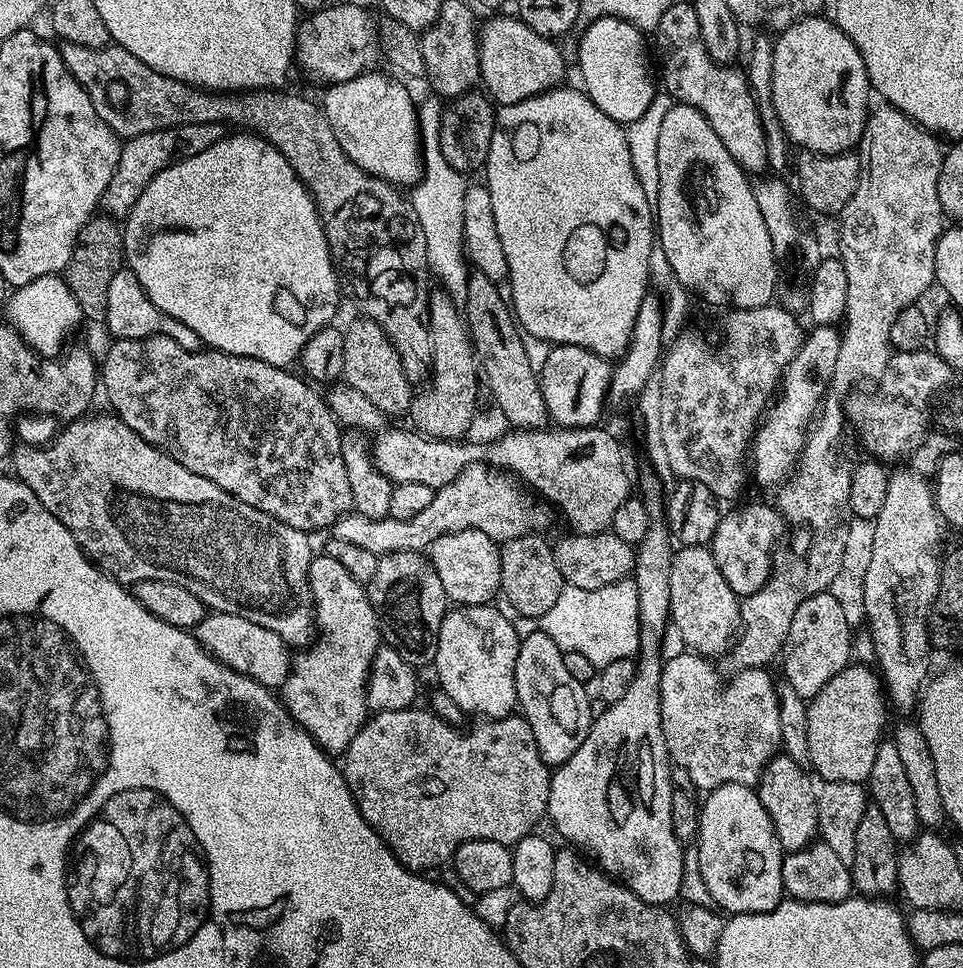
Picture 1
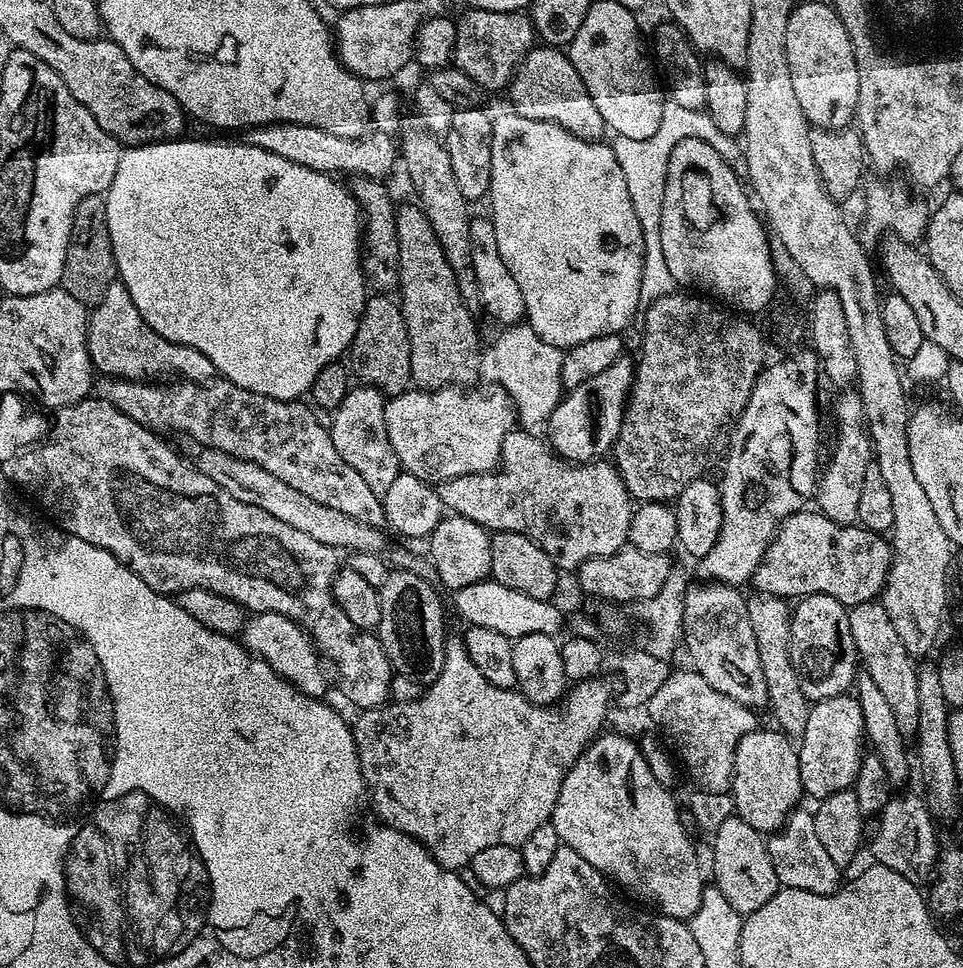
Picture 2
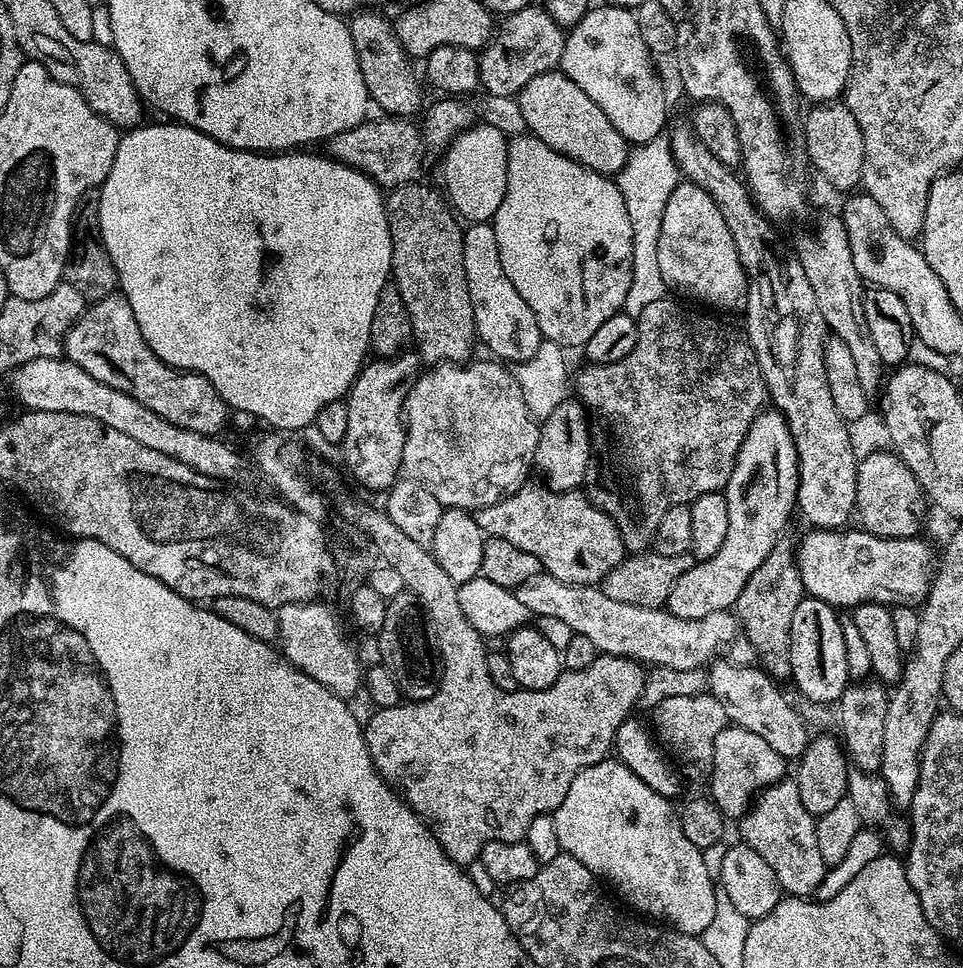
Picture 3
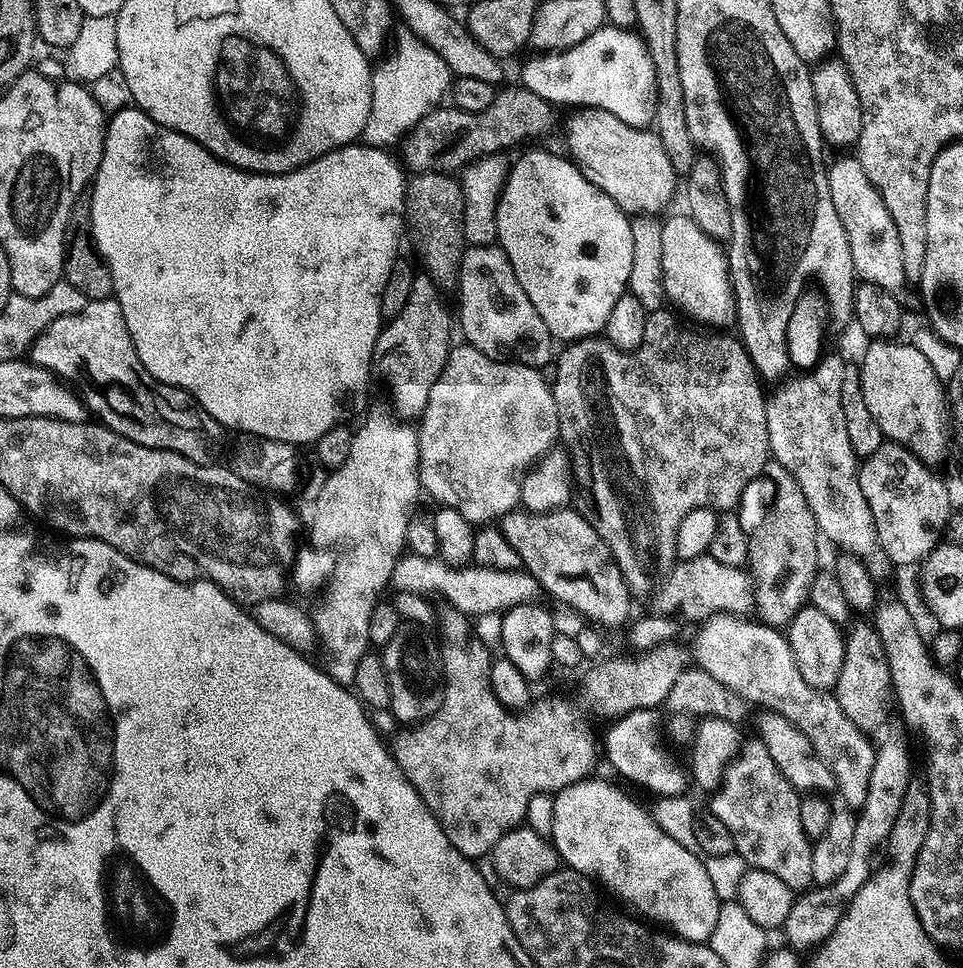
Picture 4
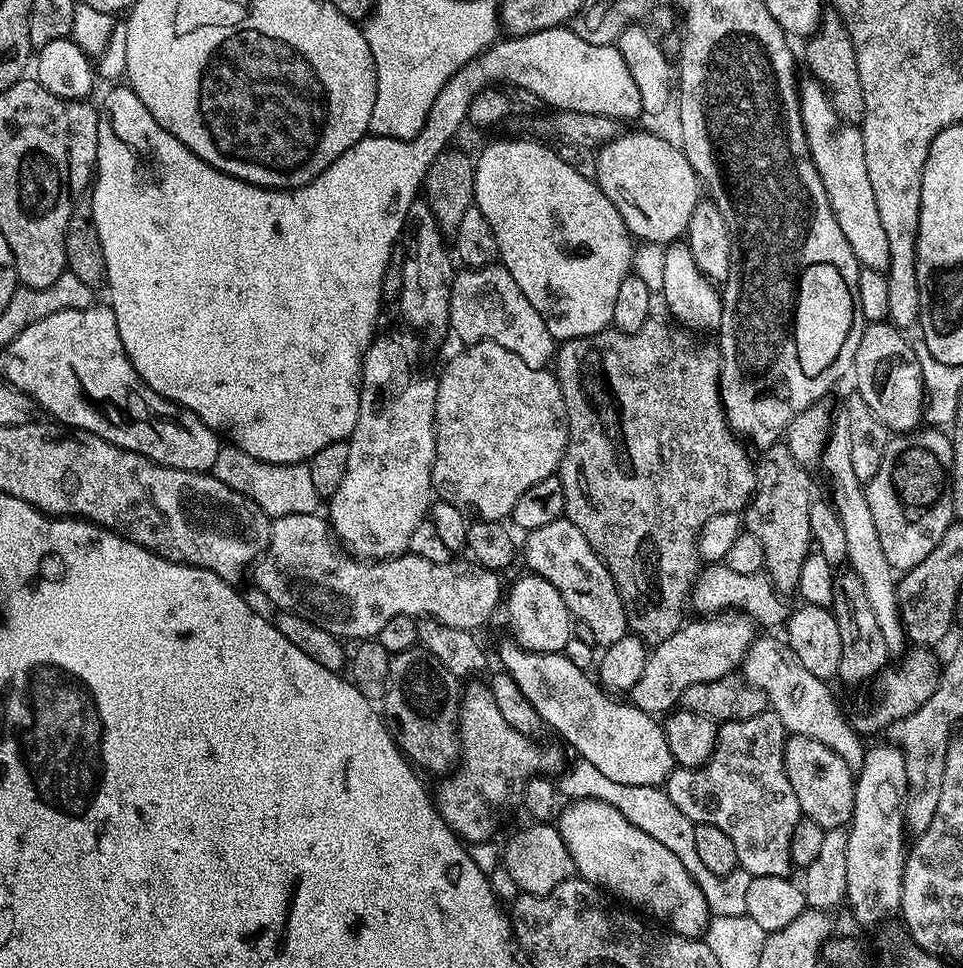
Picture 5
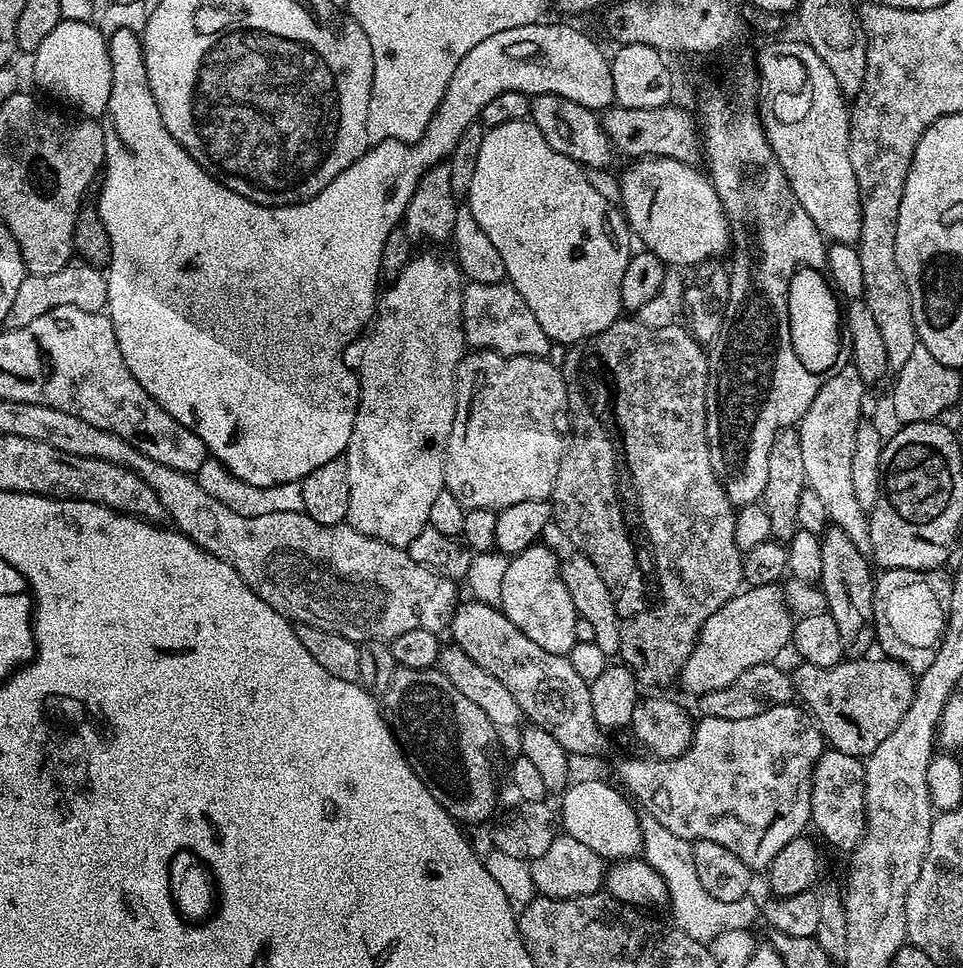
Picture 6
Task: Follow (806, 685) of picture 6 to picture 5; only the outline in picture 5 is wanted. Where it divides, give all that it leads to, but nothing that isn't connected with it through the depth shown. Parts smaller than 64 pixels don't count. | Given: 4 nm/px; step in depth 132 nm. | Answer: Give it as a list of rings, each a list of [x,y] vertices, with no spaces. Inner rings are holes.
[[[914,646],[907,649],[901,655],[898,667],[892,664],[881,670],[880,674],[877,675],[872,682],[872,686],[874,686],[874,688],[870,694],[868,711],[851,717],[850,721],[853,728],[855,728],[862,736],[867,736],[867,734],[872,734],[882,729],[885,731],[888,727],[891,727],[895,721],[903,720],[917,712],[917,710],[919,710],[921,706],[923,706],[925,702],[933,696],[934,690],[937,689],[937,684],[940,681],[940,674],[942,670],[940,667],[940,661],[938,662],[934,653],[936,652],[929,647]]]

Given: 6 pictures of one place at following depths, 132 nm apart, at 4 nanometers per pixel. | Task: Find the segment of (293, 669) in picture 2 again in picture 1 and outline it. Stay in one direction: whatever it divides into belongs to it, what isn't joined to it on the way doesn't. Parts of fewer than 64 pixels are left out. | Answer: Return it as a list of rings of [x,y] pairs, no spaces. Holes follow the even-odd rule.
[[[209,611],[204,621],[194,629],[197,642],[213,656],[222,661],[230,670],[254,678],[262,686],[278,690],[286,682],[288,671],[292,669],[290,649],[274,630],[250,622],[250,618],[238,618],[238,614]]]

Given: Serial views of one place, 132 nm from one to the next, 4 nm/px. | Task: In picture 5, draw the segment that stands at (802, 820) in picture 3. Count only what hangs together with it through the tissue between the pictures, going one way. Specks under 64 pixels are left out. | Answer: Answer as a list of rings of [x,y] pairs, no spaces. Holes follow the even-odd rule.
[[[771,710],[754,718],[723,721],[716,729],[716,749],[710,759],[701,768],[673,768],[666,781],[670,801],[695,825],[709,824],[723,830],[730,842],[734,842],[734,850],[738,850],[739,867],[752,877],[788,876],[794,868],[790,858],[790,834],[794,834],[794,826],[802,819],[802,813],[794,786],[790,786],[790,778],[786,778],[785,739],[782,718]]]

